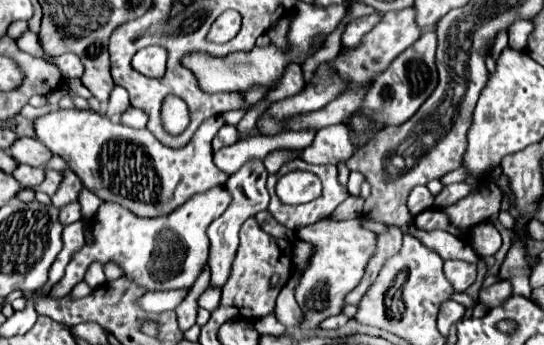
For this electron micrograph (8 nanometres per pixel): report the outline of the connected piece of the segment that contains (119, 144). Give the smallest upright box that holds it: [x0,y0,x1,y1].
[34,110,228,218]

